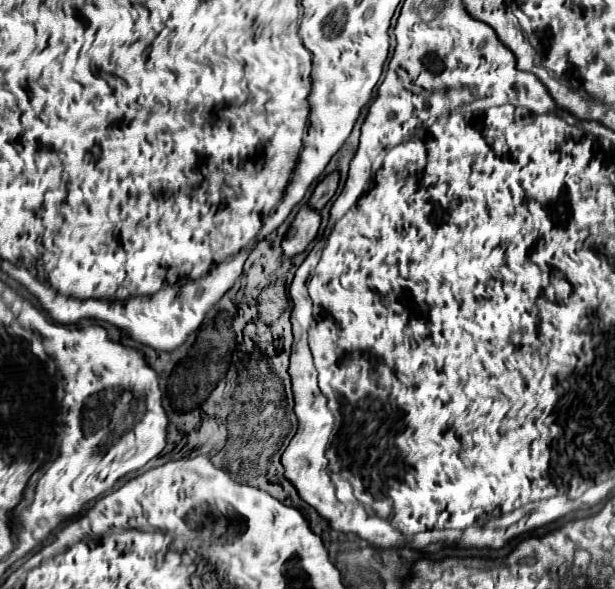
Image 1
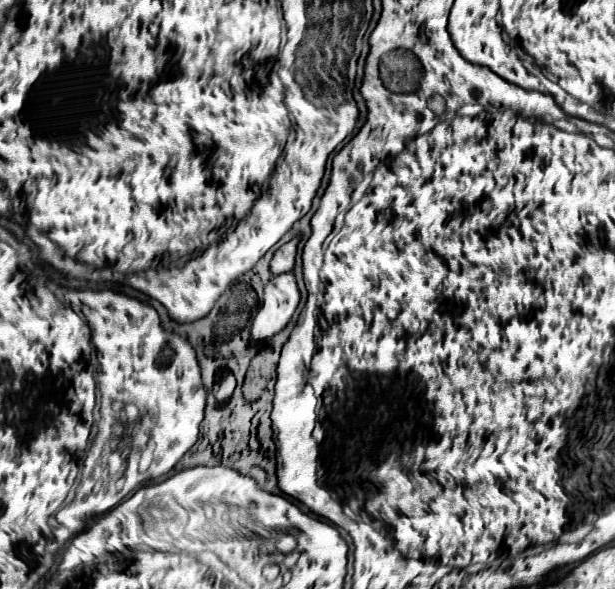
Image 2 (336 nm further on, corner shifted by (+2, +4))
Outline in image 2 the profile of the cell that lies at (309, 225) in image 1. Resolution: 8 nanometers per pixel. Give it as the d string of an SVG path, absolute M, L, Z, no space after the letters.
M293 272L273 276L265 286L265 300L251 324L249 346L263 348L271 338L281 332L293 318L299 304L299 290Z

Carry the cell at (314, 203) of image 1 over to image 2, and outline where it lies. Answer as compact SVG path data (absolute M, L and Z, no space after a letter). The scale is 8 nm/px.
M293 238L289 240L287 244L283 244L273 260L271 260L271 276L279 276L279 274L285 274L285 272L291 272L293 270L293 262L295 262L295 248L297 248L297 242L299 238Z

